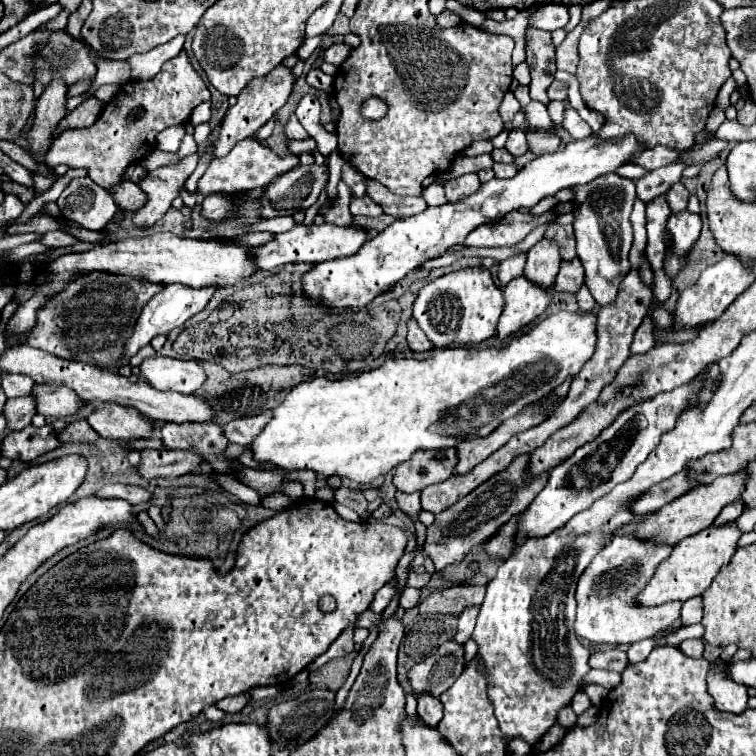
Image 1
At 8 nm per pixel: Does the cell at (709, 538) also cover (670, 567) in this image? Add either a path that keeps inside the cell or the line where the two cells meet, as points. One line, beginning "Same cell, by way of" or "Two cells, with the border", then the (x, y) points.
Same cell, by way of (683, 565)

